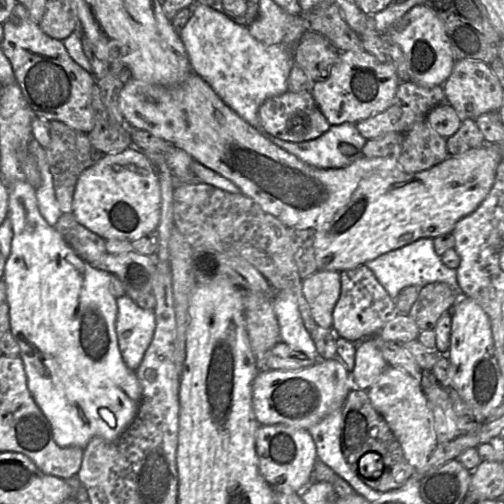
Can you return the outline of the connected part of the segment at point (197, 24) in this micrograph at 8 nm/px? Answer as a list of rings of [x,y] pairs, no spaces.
[[[194,4],[191,17],[179,36],[192,71],[203,78],[240,118],[261,130],[258,109],[265,100],[288,91],[288,78],[295,64],[292,52],[307,30],[306,18],[303,23],[291,26],[279,44],[265,45],[250,34],[248,27],[236,23],[225,13]]]

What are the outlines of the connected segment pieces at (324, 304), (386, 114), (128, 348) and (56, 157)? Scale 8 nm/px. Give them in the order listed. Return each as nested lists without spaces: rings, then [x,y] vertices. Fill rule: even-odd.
[[[318,270],[302,281],[302,293],[317,325],[331,328],[333,309],[341,291],[340,272]]]
[[[400,82],[391,105],[384,111],[355,124],[367,140],[395,132],[405,134],[414,124],[425,121],[428,112],[446,103],[442,86],[425,87]]]
[[[128,296],[115,298],[117,303],[115,330],[118,348],[126,366],[135,371],[152,341],[155,315],[153,310],[140,308]]]
[[[49,122],[50,143],[45,148],[46,161],[52,175],[55,198],[61,212],[72,211],[75,186],[84,170],[96,164],[104,155],[90,143],[87,133],[76,131],[62,122]]]

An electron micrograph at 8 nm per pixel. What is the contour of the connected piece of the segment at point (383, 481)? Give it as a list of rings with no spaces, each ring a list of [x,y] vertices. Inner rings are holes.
[[[350,389],[346,396],[342,406],[341,450],[359,479],[376,491],[395,490],[415,473],[388,423],[371,404],[366,390]]]

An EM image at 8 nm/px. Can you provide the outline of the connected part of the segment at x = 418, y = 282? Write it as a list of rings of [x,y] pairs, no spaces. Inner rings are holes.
[[[431,238],[418,239],[406,246],[369,260],[365,265],[373,272],[392,299],[395,299],[399,292],[407,286],[423,287],[434,282],[446,283],[457,292],[458,298],[462,296],[456,270],[442,263],[441,257],[434,250],[433,239]]]

